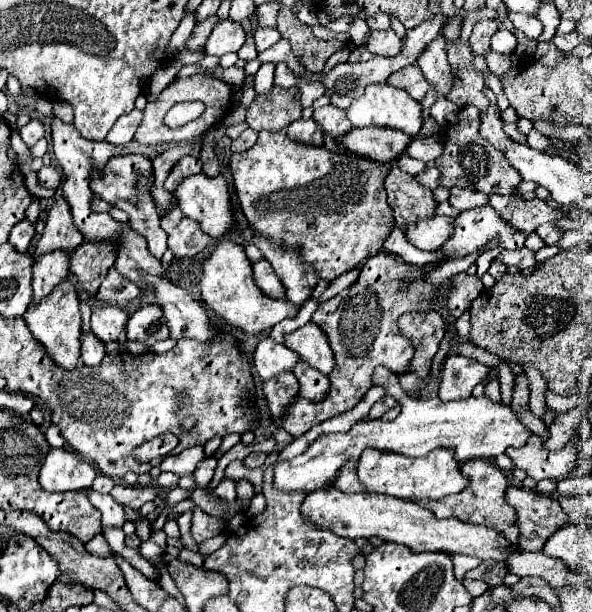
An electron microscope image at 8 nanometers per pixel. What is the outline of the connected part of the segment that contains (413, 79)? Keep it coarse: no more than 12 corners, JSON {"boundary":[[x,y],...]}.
{"boundary":[[416,64],[394,72],[388,84],[418,102],[430,88]]}

